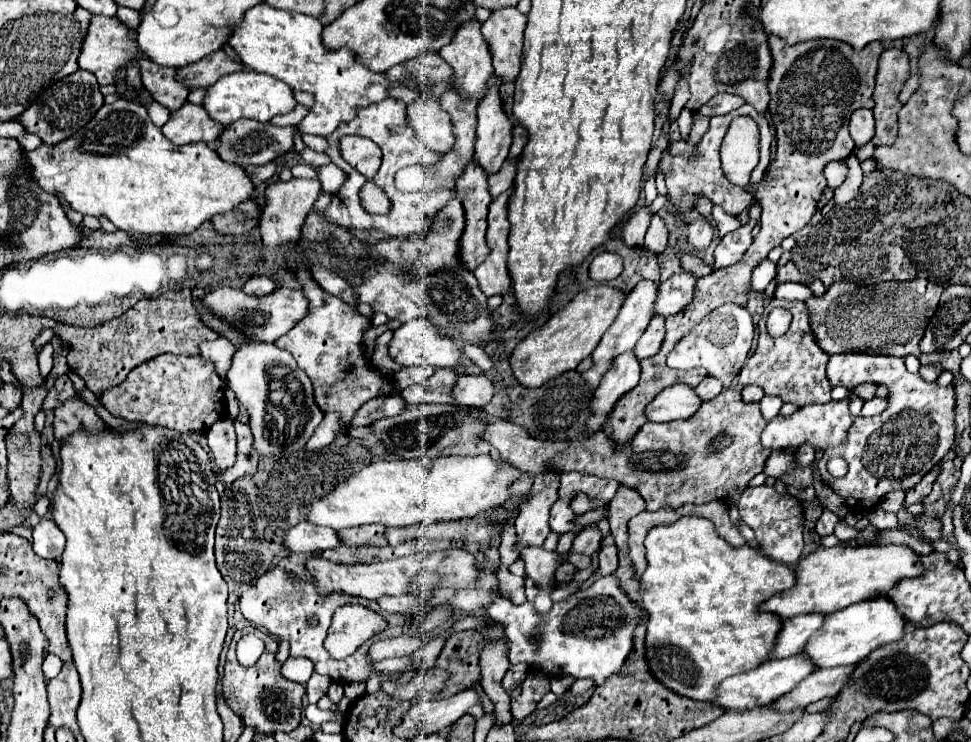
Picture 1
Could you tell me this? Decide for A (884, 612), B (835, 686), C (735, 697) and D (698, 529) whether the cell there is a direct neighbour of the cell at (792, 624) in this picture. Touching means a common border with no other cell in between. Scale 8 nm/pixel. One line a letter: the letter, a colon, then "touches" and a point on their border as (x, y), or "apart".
A: touches (814, 633)
B: apart
C: touches (786, 657)
D: touches (776, 639)

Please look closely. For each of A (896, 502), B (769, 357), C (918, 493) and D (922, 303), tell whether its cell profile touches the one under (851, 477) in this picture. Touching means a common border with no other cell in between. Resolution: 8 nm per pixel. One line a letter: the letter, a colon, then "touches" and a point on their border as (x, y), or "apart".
A: touches (888, 493)
B: touches (826, 372)
C: touches (922, 478)
D: touches (867, 353)

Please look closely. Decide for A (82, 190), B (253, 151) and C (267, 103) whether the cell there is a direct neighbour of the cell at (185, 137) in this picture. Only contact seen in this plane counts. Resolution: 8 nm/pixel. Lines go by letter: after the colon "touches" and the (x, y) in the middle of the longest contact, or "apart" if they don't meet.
A: touches (185, 143)
B: touches (219, 135)
C: touches (212, 118)

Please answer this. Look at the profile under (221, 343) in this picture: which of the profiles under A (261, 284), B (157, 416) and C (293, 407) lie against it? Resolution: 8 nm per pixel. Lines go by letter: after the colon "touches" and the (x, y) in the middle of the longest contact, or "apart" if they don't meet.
A: apart
B: touches (213, 366)
C: touches (229, 365)

